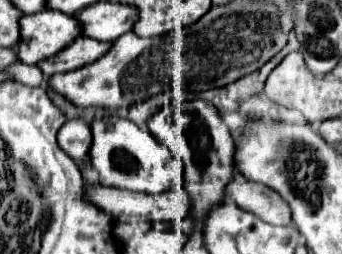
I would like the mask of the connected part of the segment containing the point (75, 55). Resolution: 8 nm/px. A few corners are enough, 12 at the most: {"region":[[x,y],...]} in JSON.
{"region":[[80,36],[38,66],[48,78],[88,66],[112,42]]}

